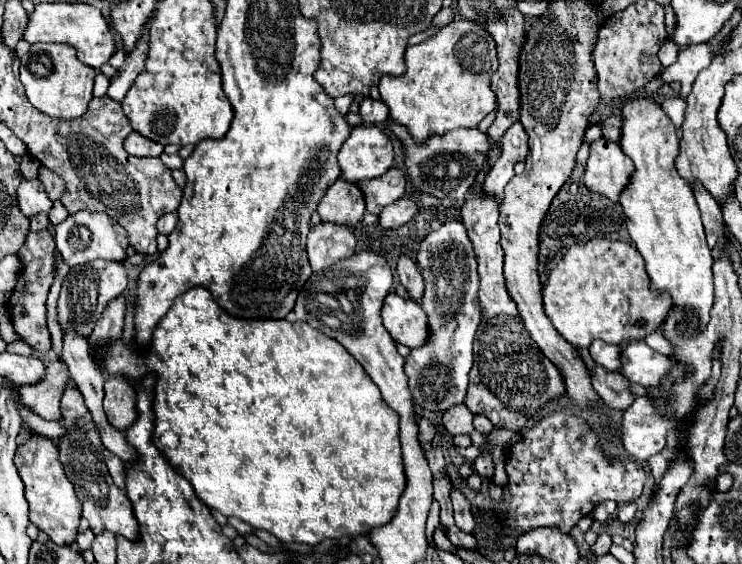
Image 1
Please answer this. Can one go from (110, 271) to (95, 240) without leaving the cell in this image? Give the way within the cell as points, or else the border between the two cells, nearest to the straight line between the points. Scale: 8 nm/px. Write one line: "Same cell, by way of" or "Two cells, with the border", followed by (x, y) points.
Two cells, with the border (71, 269), (77, 267), (86, 267), (86, 264), (90, 264), (90, 262), (94, 262), (94, 260), (99, 259), (124, 263)

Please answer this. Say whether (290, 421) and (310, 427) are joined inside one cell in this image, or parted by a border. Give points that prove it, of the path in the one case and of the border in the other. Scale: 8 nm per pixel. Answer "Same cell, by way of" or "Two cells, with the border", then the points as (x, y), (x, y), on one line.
Same cell, by way of (304, 416)

